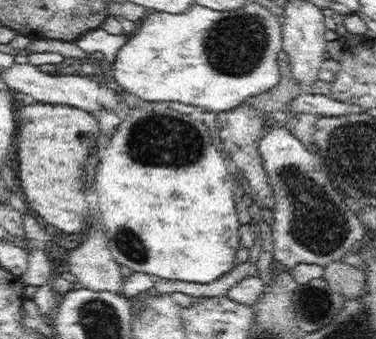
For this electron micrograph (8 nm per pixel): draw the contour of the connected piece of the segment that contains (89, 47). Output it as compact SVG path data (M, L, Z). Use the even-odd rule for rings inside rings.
M98 27L92 31L86 31L82 37L78 37L75 43L86 53L93 54L100 51L104 56L103 67L106 74L111 74L112 66L116 60L116 54L120 48L132 37L132 33L112 35L105 29Z

